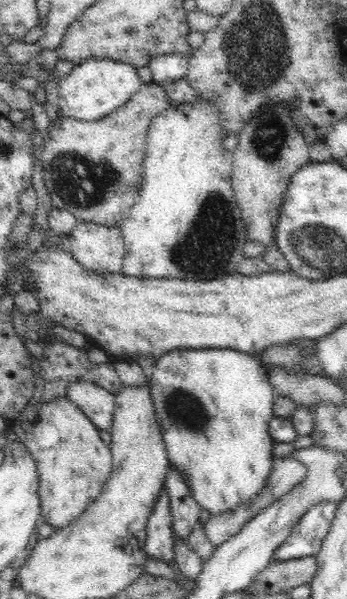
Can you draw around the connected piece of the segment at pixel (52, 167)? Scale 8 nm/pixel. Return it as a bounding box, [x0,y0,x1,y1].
[40,82,171,227]

